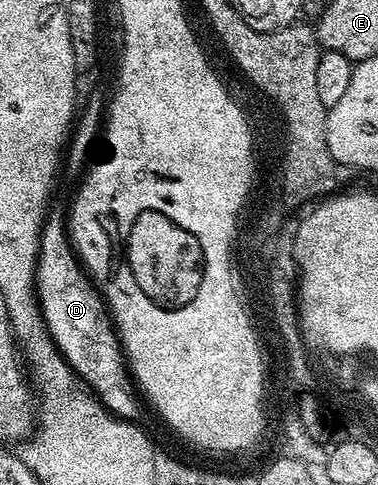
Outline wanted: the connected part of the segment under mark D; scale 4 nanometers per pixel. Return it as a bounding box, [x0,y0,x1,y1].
[35,213,133,409]

